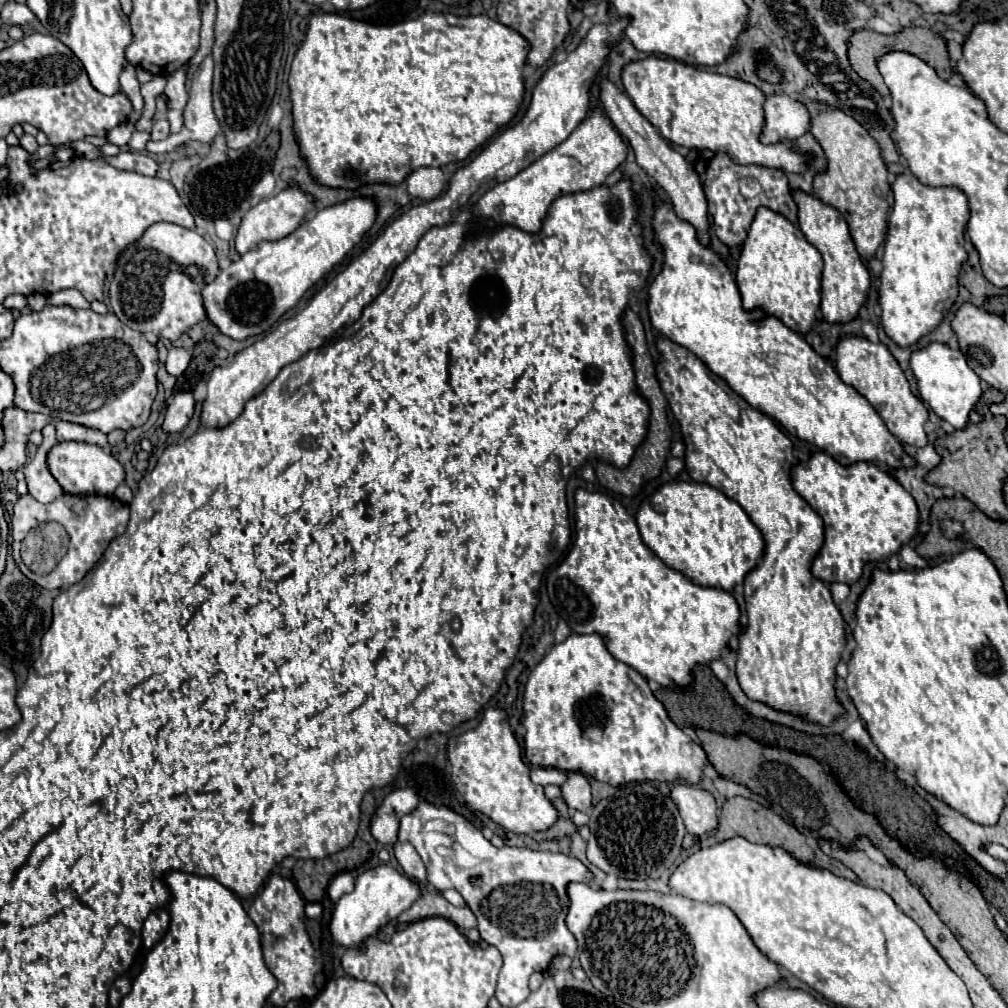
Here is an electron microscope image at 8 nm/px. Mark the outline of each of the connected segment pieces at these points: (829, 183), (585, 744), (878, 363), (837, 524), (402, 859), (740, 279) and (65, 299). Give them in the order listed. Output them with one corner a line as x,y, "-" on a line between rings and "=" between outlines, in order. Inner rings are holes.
821,106
819,114
811,118
811,132
823,146
829,166
825,174
817,174
813,180
815,196
837,208
849,224
849,234
857,246
861,260
867,264
879,250
887,234
887,214
889,202
885,200
891,186
887,182
887,168
879,152
879,144
869,136
869,132
851,116
837,108
=
571,634
565,642
555,644
551,648
551,652
545,654
545,658
535,666
535,670
529,674
529,680
525,684
525,694
523,694
523,728
525,728
525,756
533,766
551,766
551,768
565,770
565,772
581,772
599,782
607,782
611,786
623,786
629,782
677,782
677,780
689,782
689,784
699,784
703,770
709,764
703,748
671,722
667,710
655,700
655,696
651,692
647,692
645,680
631,666
627,666
625,662
611,656
611,652
607,650
607,646
599,634
589,634
589,636
=
845,338
837,344
835,366
839,370
841,380
853,386
863,398
867,398
867,402
877,410
877,414
883,418
885,426
893,436
897,436
903,444
927,446
927,434
923,428
923,424
927,422
927,408
911,392
903,370
891,356
887,346
873,344
867,338
=
817,452
809,462
801,462
793,468
793,486
807,500
807,504
823,518
825,522
825,544
813,562
813,576
825,584
843,582
853,584
861,578
863,566
867,562
885,562
901,550
903,544
909,544
919,526
919,508
913,496
887,472
879,470
873,462
855,462
851,466
841,466
825,452
=
395,842
393,844
393,852
395,852
395,858
397,862
401,864
401,868
405,870
405,874
425,882
427,880
427,874
425,874
425,864
421,860
421,856
415,852
415,848
409,844
409,842
=
759,208
741,248
737,264
737,288
743,298
743,308
763,310
767,316
779,318
787,328
805,336
813,322
821,300
821,270
823,260
813,244
805,240
801,230
785,216
=
59,290
47,296
47,304
51,306
71,306
71,308
89,308
89,302
81,296
79,290

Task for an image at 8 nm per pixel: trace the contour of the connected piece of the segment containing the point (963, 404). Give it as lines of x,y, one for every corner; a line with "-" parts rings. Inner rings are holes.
933,342
923,350
913,352
911,370
915,372
921,400
931,406
931,410
953,428
965,428
969,424
969,412
977,406
983,396
983,386
977,374
969,368
965,356
959,350
951,350
945,344

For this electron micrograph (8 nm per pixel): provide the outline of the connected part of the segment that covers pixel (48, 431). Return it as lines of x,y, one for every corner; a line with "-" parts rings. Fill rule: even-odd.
49,424
43,428
43,444
37,448
35,458
29,464
25,464
25,468
23,468
27,486
29,486
29,494
41,504
49,504
63,494
63,488
53,478
53,474
49,472
49,466
47,466
47,452
55,444
57,444
55,426

